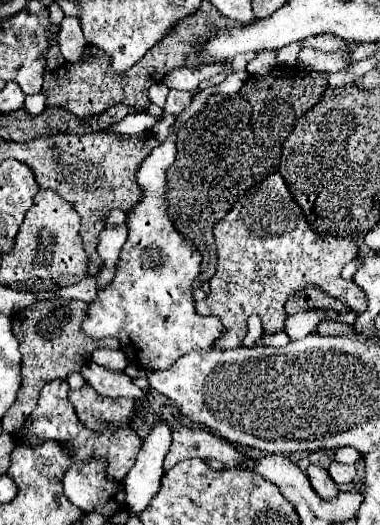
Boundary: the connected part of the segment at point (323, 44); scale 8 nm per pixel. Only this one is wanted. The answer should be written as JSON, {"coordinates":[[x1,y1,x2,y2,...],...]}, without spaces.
{"coordinates":[[319,34,319,36,311,36,311,38,303,40,303,46,315,48,315,50,323,50,323,52,337,52,339,48,355,50,359,44,339,40,339,36,333,36,333,34]]}

